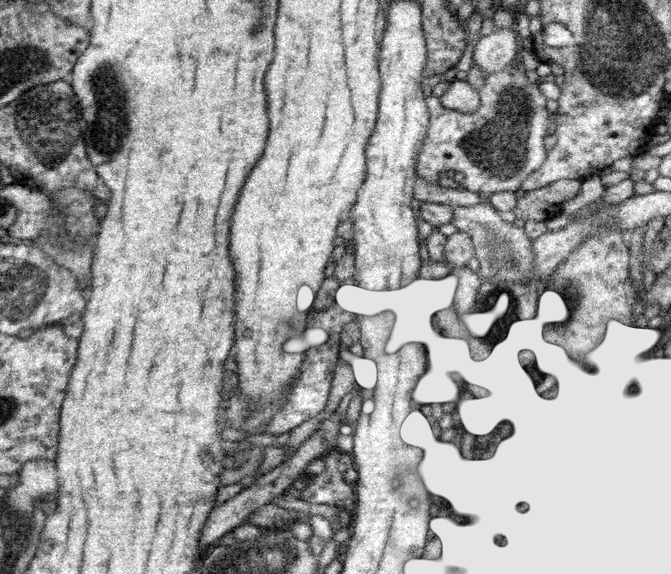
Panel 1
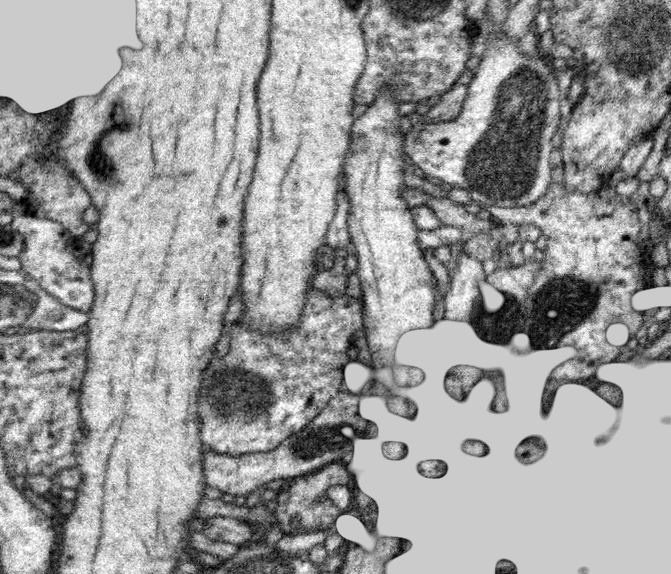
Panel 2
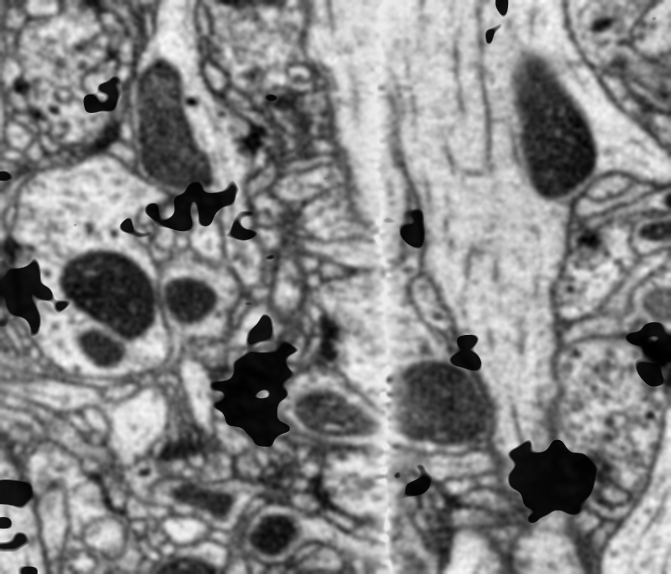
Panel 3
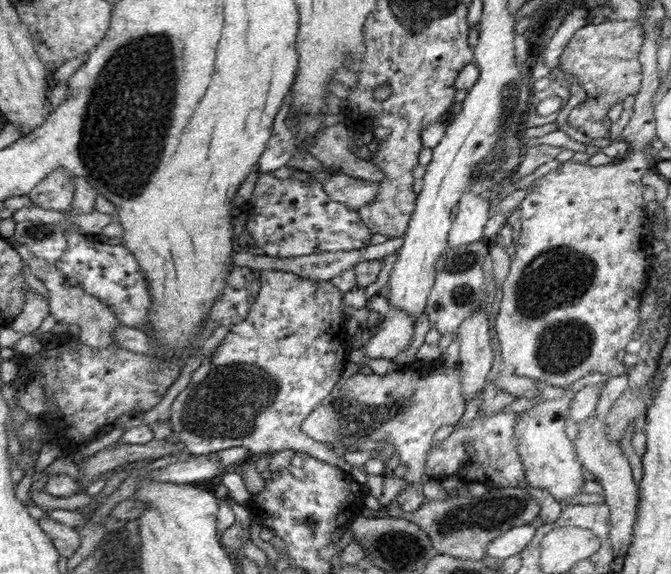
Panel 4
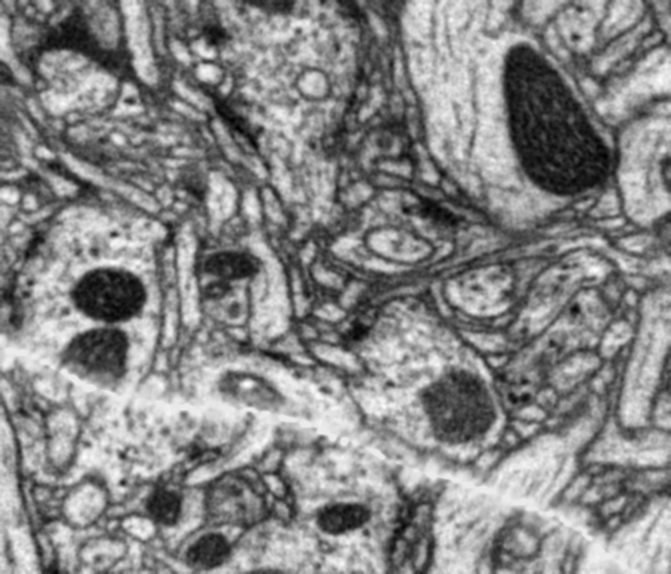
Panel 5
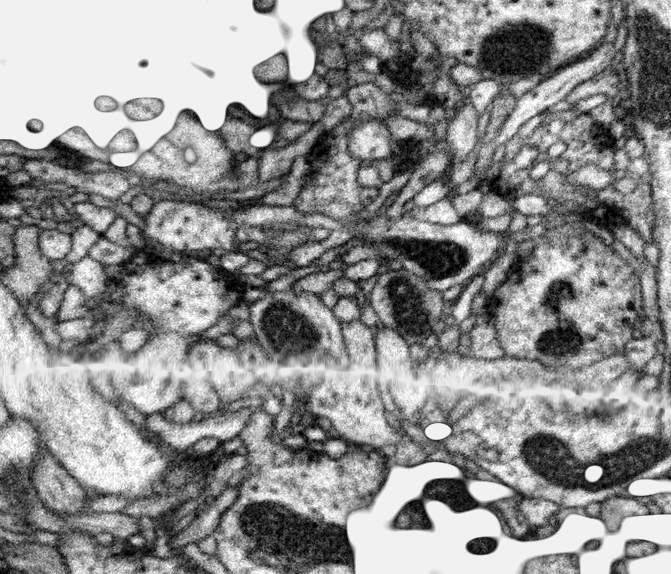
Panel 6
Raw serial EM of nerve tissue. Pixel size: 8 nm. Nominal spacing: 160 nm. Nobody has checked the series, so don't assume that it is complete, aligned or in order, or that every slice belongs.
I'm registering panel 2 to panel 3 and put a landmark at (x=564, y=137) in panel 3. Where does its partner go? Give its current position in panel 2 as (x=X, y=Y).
(x=110, y=131)

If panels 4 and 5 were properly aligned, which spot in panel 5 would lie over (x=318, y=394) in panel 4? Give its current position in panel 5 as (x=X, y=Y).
(x=362, y=391)

